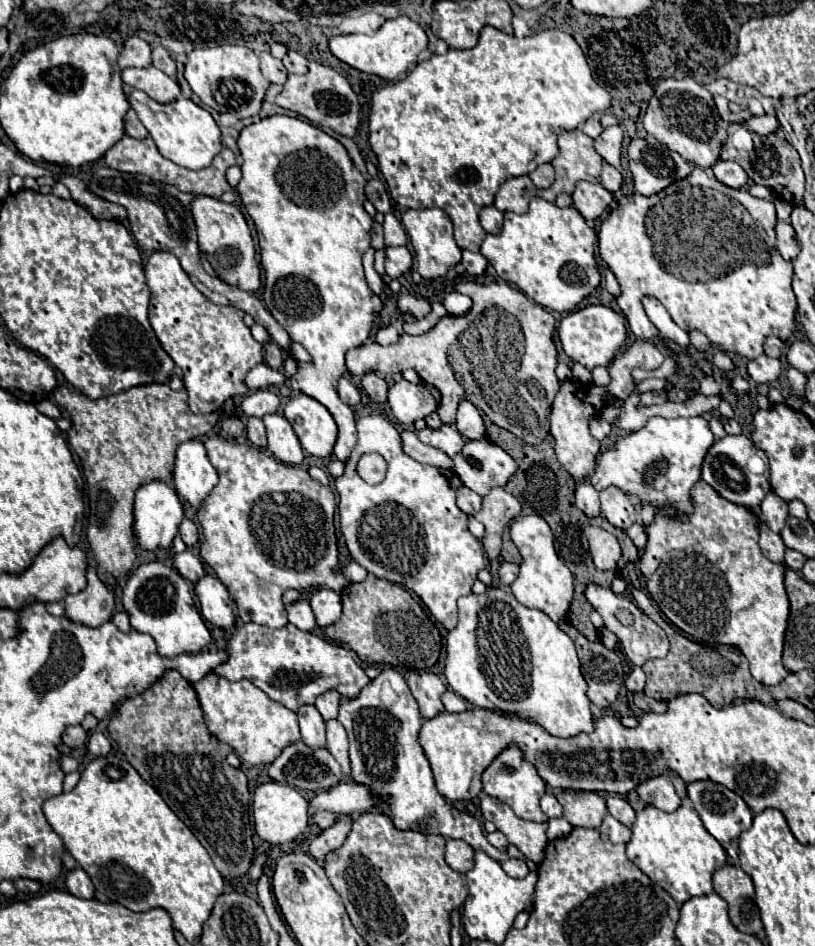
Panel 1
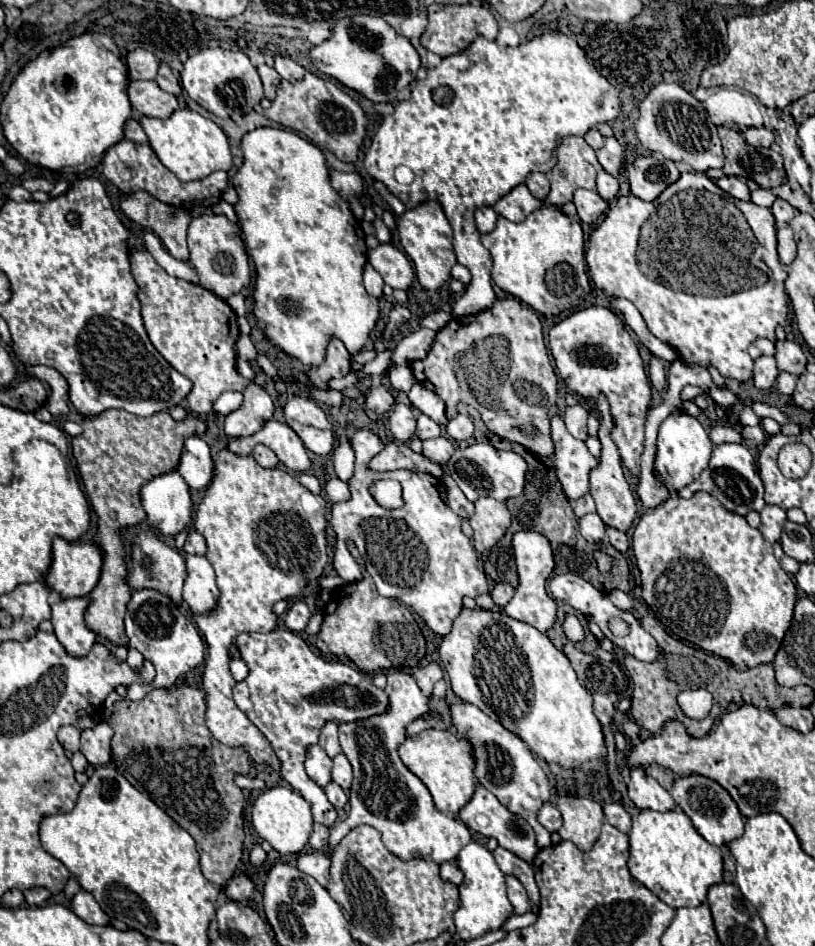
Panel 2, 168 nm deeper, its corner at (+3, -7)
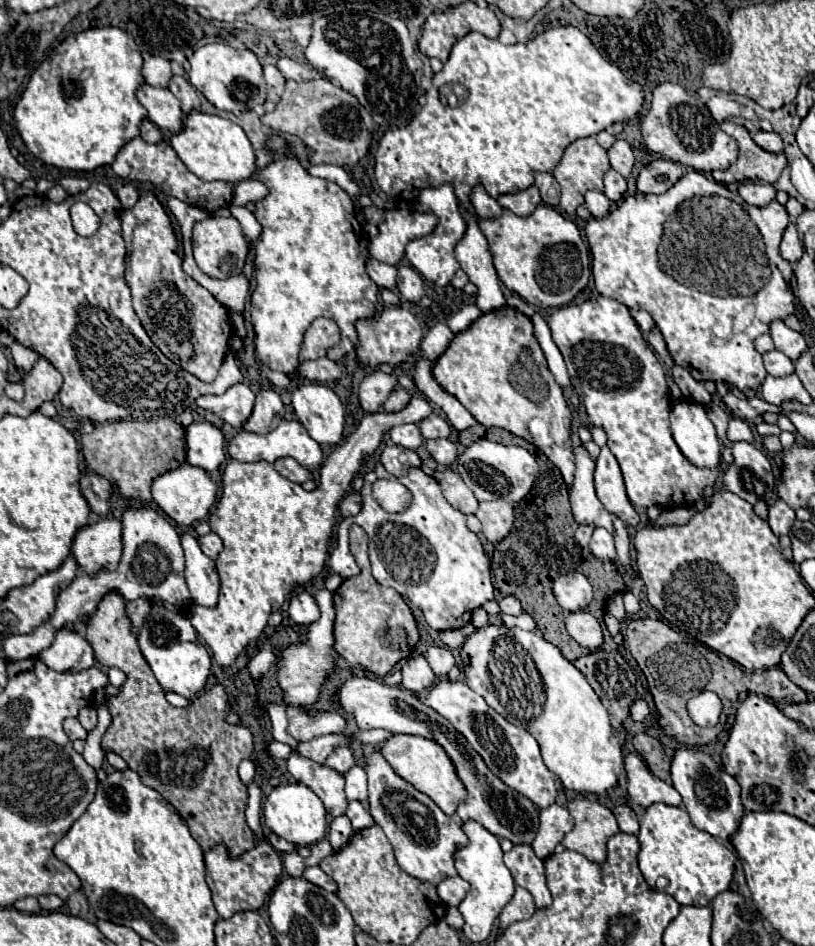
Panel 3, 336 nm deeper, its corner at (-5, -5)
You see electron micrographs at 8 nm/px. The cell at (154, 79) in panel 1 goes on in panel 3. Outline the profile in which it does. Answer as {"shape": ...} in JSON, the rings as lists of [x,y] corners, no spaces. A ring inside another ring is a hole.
{"shape":[[[144,83],[138,89],[136,97],[148,111],[148,119],[154,125],[158,125],[162,131],[170,131],[170,133],[182,131],[180,101],[168,89],[152,87],[152,85]]]}

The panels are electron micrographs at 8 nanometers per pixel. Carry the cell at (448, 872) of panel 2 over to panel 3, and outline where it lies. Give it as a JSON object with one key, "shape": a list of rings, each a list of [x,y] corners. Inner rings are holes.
{"shape":[[[456,875],[456,877],[444,879],[444,881],[438,885],[438,897],[440,897],[446,905],[458,905],[458,903],[464,899],[464,895],[468,893],[468,889],[470,889],[470,885]]]}

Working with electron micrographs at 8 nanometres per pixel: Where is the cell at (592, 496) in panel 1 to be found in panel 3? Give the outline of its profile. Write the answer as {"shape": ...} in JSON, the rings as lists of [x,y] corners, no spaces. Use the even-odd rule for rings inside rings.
{"shape":[[[598,527],[598,529],[592,533],[592,539],[590,539],[590,551],[594,553],[594,557],[602,559],[604,563],[606,563],[606,561],[610,561],[610,563],[616,561],[614,537],[612,537],[606,529],[602,529],[602,527]]]}

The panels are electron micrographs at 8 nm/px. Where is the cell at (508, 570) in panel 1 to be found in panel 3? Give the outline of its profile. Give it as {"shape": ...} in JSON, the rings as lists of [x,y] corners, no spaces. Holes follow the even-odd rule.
{"shape":[[[512,595],[502,597],[498,605],[500,605],[500,611],[502,611],[502,613],[508,613],[508,615],[520,615],[520,613],[522,613],[520,601],[518,601],[516,597],[512,597]]]}

